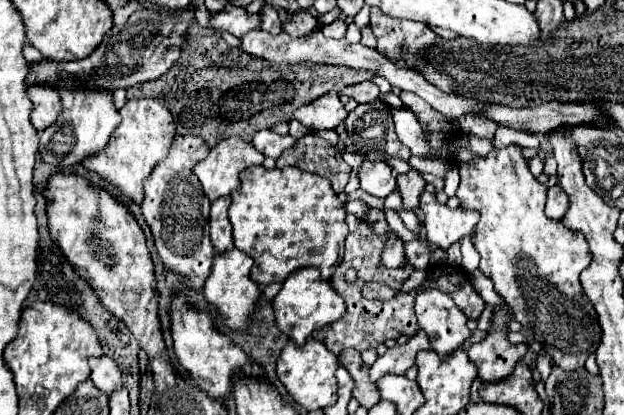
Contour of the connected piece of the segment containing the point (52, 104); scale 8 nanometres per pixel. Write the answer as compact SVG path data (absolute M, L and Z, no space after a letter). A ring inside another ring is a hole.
M34 86L34 88L28 90L28 94L30 94L30 100L34 104L34 108L32 108L32 126L38 132L42 132L50 124L54 124L54 120L62 112L60 96L54 88L46 88L46 86Z

